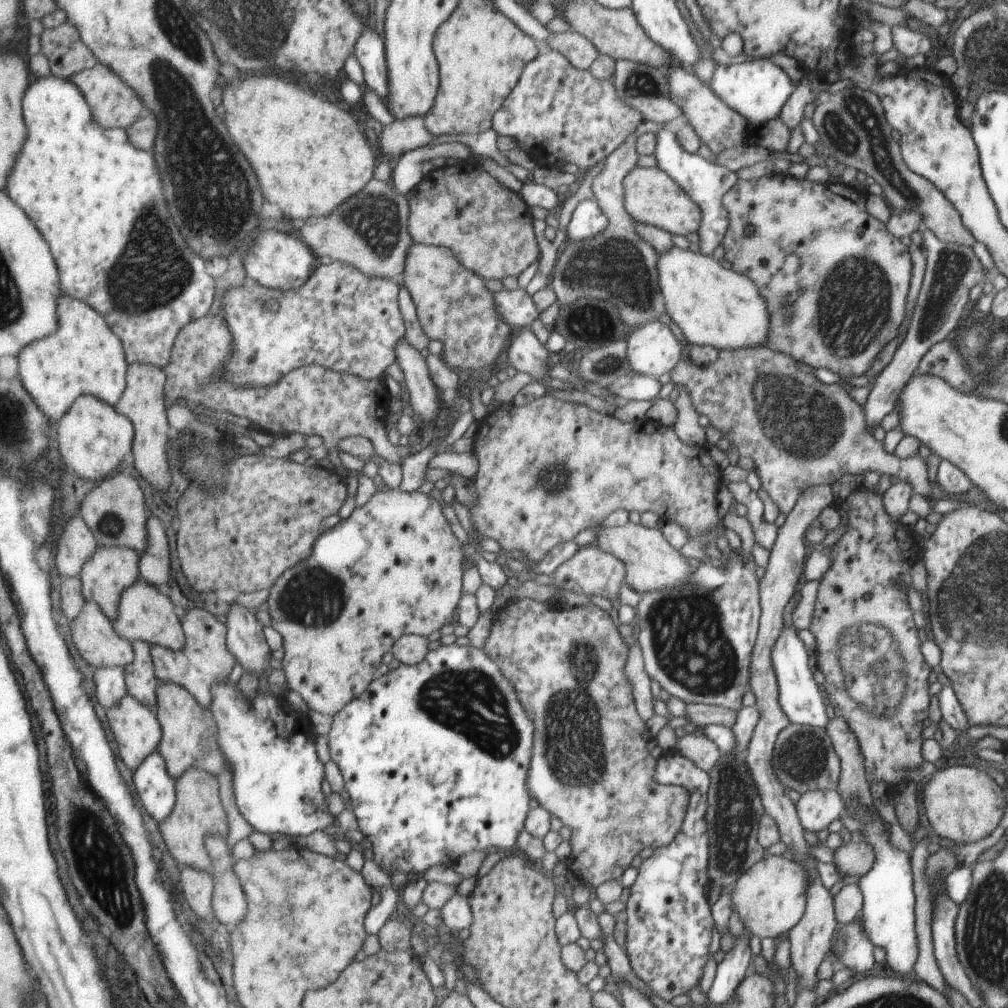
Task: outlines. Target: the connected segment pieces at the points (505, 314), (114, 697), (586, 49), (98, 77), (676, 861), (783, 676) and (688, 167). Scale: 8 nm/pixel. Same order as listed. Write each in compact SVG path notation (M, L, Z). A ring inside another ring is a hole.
M502 289L493 294L496 298L498 314L511 328L529 327L531 321L538 318L538 310L523 289Z
M122 666L97 667L92 680L96 699L105 709L117 704L128 694L126 672Z
M573 30L549 33L544 40L544 48L561 53L573 66L581 70L588 70L598 55L596 48L586 38Z
M98 62L93 68L85 69L73 75L71 79L84 93L96 122L105 129L127 130L148 111L140 93L127 84L109 65Z
M669 751L661 754L657 759L657 766L655 772L655 779L659 784L664 785L679 785L689 792L689 804L687 806L687 812L684 816L683 824L677 836L671 843L652 850L651 856L646 860L642 860L641 865L637 869L637 874L633 884L630 886L629 897L626 902L626 937L624 942L624 950L626 952L630 967L633 972L659 997L664 1001L669 1001L673 996L679 994L686 994L687 990L691 990L699 978L701 978L701 970L703 970L703 964L707 960L707 950L709 950L709 942L711 942L711 915L709 914L709 906L705 902L705 886L707 886L707 858L709 858L707 840L707 826L705 826L705 808L707 808L707 788L709 788L709 778L705 772L701 772L688 758L681 756L677 751Z
M781 627L777 639L770 650L771 666L776 678L778 703L788 720L798 725L823 727L828 721L825 714L827 700L813 678L813 662L805 653L801 639L797 637L795 627Z
M666 129L656 133L654 156L657 162L656 166L668 173L678 185L682 186L687 195L701 208L701 223L696 232L698 251L711 257L711 252L722 242L728 227L728 214L722 205L721 197L735 184L737 180L735 172L717 166L711 160L707 161L696 153L685 151L684 148L681 148L677 136Z

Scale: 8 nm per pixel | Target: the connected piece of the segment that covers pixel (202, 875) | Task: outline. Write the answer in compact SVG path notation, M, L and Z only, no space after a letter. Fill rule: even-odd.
M181 866L183 878L181 890L185 894L185 900L195 906L195 915L204 917L213 912L212 896L214 891L214 878L211 872L202 871L193 867Z

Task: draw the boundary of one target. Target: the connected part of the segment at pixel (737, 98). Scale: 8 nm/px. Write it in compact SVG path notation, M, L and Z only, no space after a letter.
M770 57L741 64L717 65L713 74L708 80L708 87L720 99L737 111L746 121L749 121L753 128L762 125L764 122L777 119L781 107L793 90L787 74L778 66L769 62Z

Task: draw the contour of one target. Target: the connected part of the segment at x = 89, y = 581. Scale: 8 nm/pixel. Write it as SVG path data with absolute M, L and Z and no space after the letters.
M99 544L95 556L84 566L79 574L86 601L96 602L113 620L117 618L121 595L136 583L140 574L140 554L124 546L105 546Z

